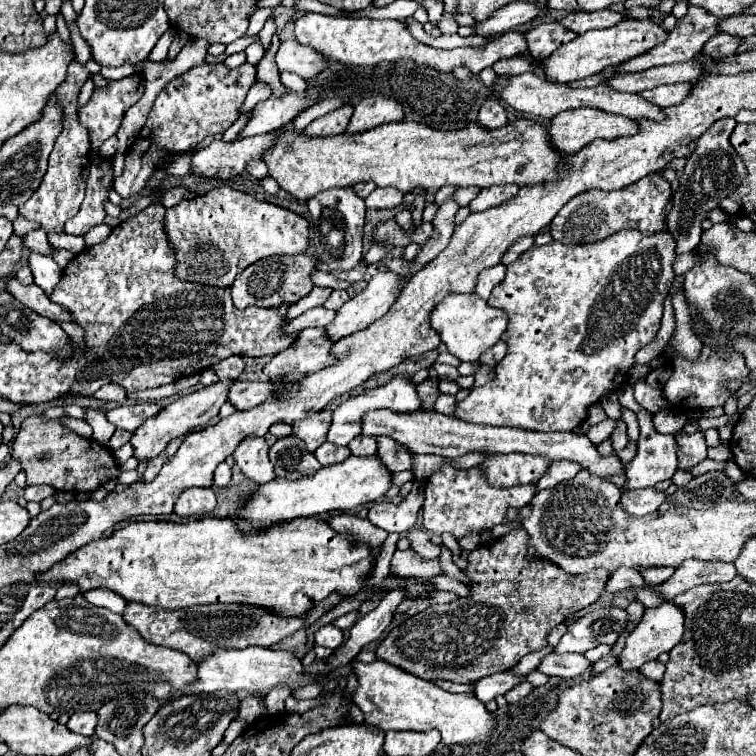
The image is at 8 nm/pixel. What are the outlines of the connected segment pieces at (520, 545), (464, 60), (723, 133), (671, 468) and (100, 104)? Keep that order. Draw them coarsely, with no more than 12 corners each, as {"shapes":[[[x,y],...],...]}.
{"shapes":[[[474,549],[472,595],[394,627],[376,657],[426,681],[508,671],[610,573]],[[306,13],[298,43],[346,65],[414,59],[478,75],[526,53],[522,31],[432,49],[404,23]],[[716,121],[688,157],[668,213],[677,254],[694,250],[702,221],[746,177]],[[626,383],[620,405],[640,423],[638,455],[622,491],[654,487],[676,473],[676,441],[656,433]],[[144,77],[94,89],[78,111],[92,149],[116,135],[142,97]]]}

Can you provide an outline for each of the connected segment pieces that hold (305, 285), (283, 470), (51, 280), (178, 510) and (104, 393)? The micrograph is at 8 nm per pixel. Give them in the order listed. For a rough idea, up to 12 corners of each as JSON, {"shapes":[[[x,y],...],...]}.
{"shapes":[[[310,253],[272,255],[234,281],[232,303],[280,307],[312,289]],[[292,435],[270,447],[276,475],[300,479],[322,467]],[[30,251],[34,283],[50,295],[62,277],[52,255]],[[186,489],[174,503],[180,517],[216,507],[214,489]],[[106,383],[94,393],[94,399],[128,403],[120,385]]]}

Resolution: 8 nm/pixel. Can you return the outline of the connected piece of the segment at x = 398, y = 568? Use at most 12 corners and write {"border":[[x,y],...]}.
{"border":[[412,549],[396,551],[396,577],[430,579],[442,575],[438,559],[424,561]]}

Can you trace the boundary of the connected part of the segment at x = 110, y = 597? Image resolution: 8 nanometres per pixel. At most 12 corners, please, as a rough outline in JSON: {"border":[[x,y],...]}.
{"border":[[110,589],[86,591],[84,599],[114,613],[126,609],[126,601]]}

